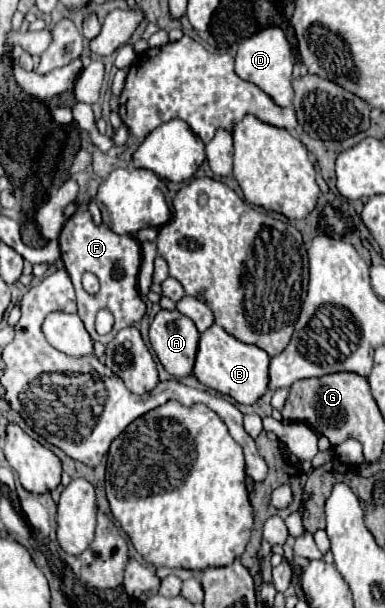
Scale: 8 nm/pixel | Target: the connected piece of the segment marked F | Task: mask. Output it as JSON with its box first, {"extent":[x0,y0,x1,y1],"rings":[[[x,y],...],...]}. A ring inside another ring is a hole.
{"extent":[59,202,147,344],"rings":[[[83,202],[83,204],[79,204],[77,212],[65,222],[65,226],[59,234],[59,246],[61,246],[61,260],[73,280],[73,286],[77,292],[79,316],[93,340],[109,344],[119,330],[123,330],[125,326],[137,324],[145,316],[147,306],[143,302],[143,296],[137,290],[137,274],[139,274],[139,266],[141,266],[141,244],[137,242],[137,238],[133,234],[113,234],[113,230],[109,230],[109,226],[105,226],[105,224],[97,226],[87,210],[87,202]],[[83,272],[93,272],[99,278],[101,288],[97,294],[87,294],[81,288]],[[101,308],[111,310],[111,314],[115,316],[115,328],[107,336],[99,336],[95,332],[95,314]]]}

